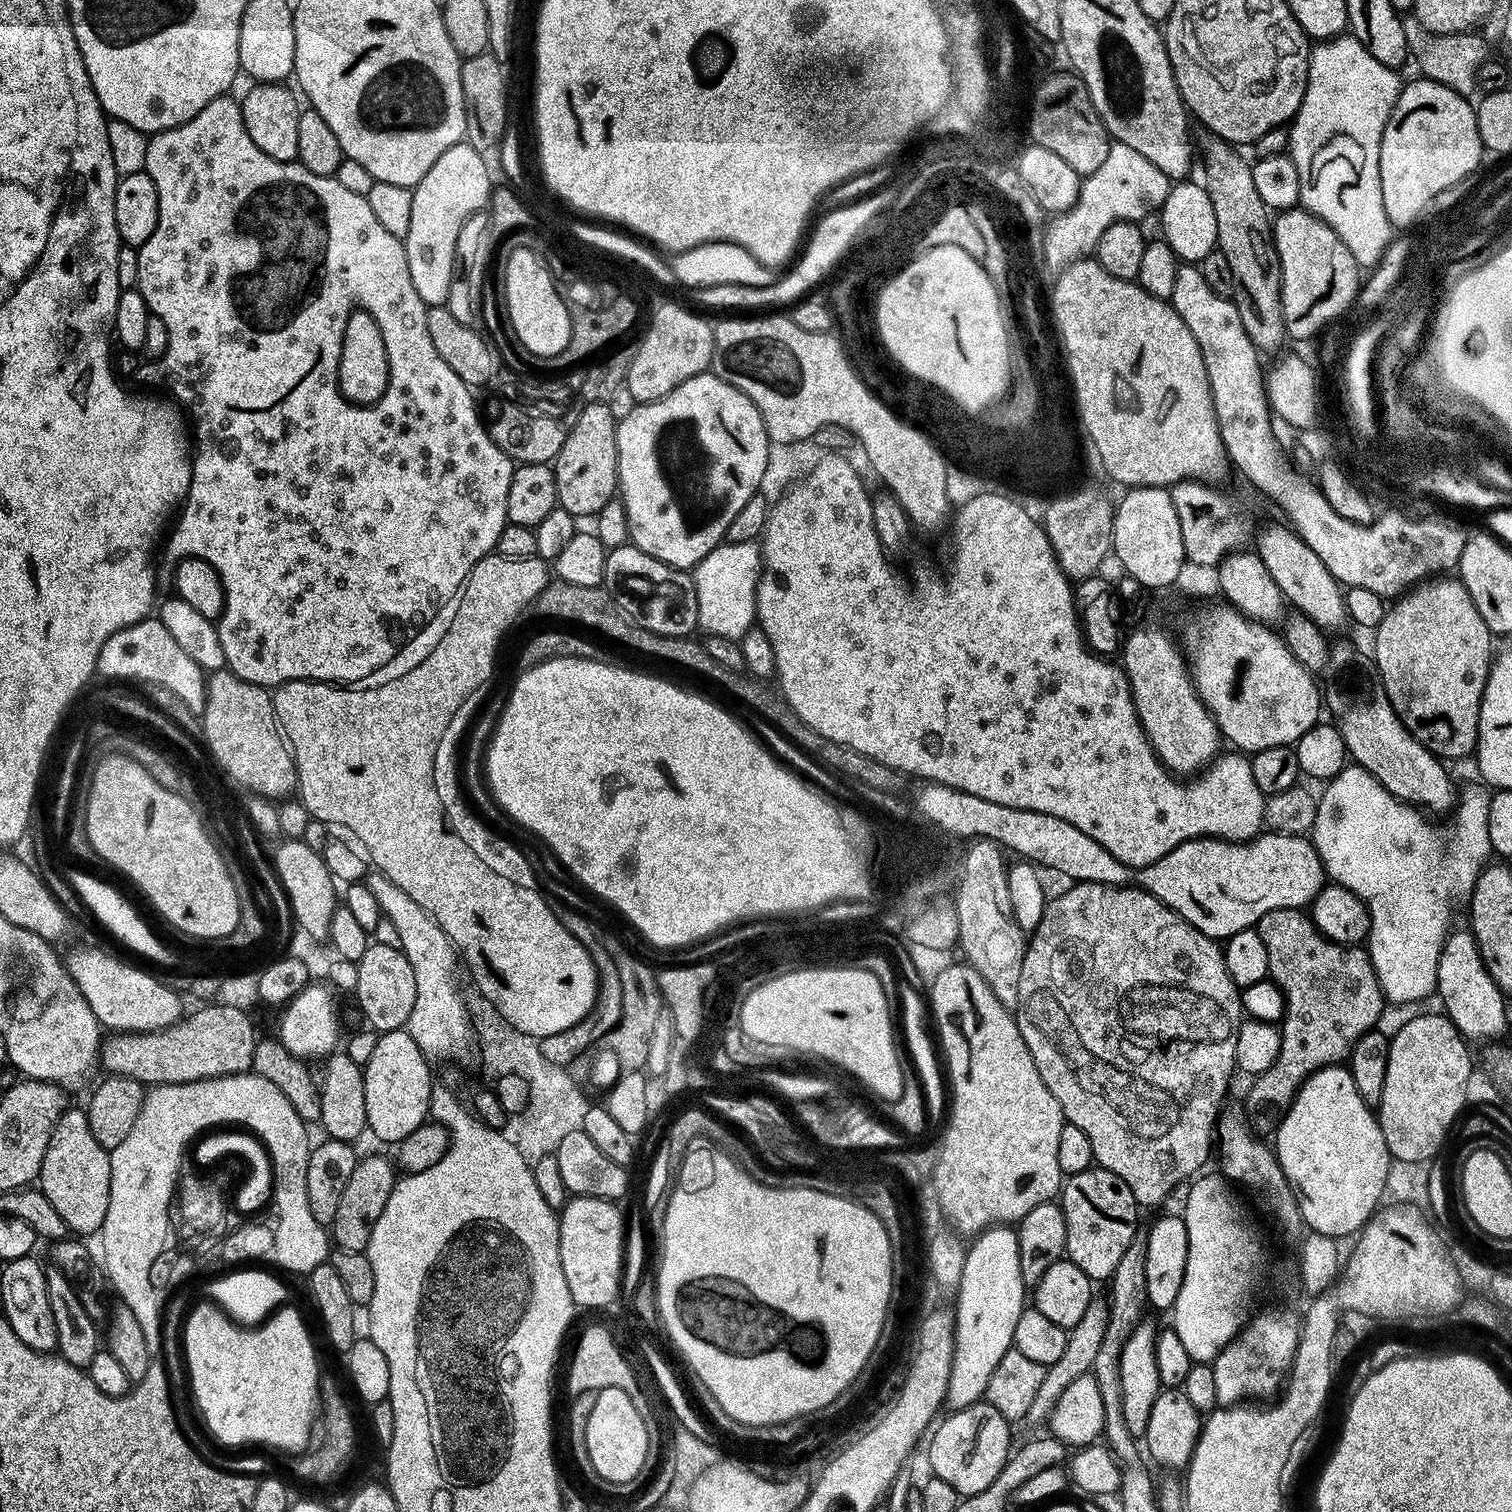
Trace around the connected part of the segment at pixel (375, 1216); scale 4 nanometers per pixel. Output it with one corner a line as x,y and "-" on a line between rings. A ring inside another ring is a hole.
361,1155
357,1159
354,1174
350,1174
344,1193
338,1197
337,1204
340,1205
336,1208
336,1221
332,1224
332,1232
330,1228
330,1236
335,1247
337,1244
348,1252
360,1253
367,1249
368,1239
372,1237
372,1228
380,1221
384,1207
392,1197
392,1189
396,1187
396,1182
397,1177
392,1176
392,1164
386,1157

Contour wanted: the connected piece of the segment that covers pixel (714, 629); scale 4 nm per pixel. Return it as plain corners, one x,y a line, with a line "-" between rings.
722,542
699,561
692,570
693,593
699,612
697,625
707,635
718,635
739,641
753,624
756,617
756,584
763,571
763,553
755,542

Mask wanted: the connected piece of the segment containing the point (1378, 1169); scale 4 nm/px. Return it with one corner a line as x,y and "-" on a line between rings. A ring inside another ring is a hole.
1347,1067
1323,1068
1308,1077
1282,1119
1274,1139
1274,1151
1289,1184
1298,1193
1303,1223
1308,1223
1311,1231
1333,1238
1359,1233
1377,1211
1380,1196
1385,1195
1386,1174
1393,1158
1388,1153
1377,1113
1362,1102
1362,1094
1358,1094
1358,1086
1354,1086

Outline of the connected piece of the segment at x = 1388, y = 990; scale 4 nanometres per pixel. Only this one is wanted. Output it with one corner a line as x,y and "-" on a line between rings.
1346,766
1323,788
1324,793
1318,796
1310,839
1324,863
1327,879
1350,890
1368,907
1370,931
1366,951
1378,974
1384,999
1389,1005
1424,1000
1436,992
1438,958
1444,949
1444,940
1453,927
1452,907
1463,896
1464,899
1471,897
1476,880
1484,871
1486,861
1493,855
1487,826
1489,793
1484,793
1483,787
1468,788
1465,792
1463,789
1459,793
1451,817
1452,825
1448,828
1447,844
1443,834
1427,820
1429,817
1421,809
1394,798
1394,794
1387,792
1362,767

